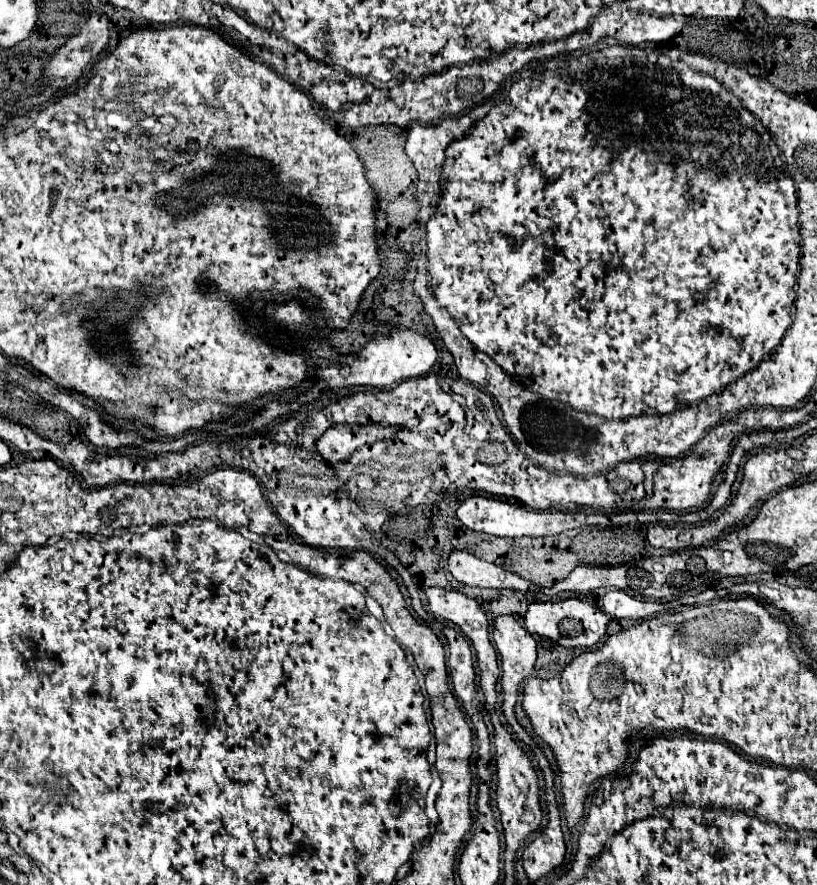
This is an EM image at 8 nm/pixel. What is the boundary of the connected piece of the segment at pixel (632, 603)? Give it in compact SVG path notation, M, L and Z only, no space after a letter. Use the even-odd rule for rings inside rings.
M608 591L602 595L602 611L612 619L642 619L648 615L646 603L638 601L624 591Z

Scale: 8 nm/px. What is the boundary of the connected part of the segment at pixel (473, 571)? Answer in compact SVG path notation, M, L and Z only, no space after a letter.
M454 551L448 557L448 569L464 585L474 587L492 587L492 589L514 589L514 591L530 591L530 581L500 569L494 563L478 559L468 551Z

